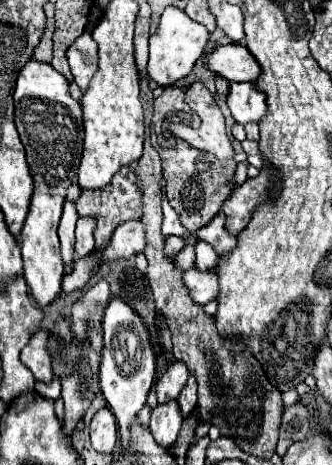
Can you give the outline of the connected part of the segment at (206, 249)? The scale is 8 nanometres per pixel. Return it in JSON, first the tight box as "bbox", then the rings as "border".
{"bbox":[193,241,219,269],"border":[[[199,241],[195,245],[195,265],[193,267],[209,269],[209,267],[213,267],[217,263],[217,259],[219,259],[219,255],[215,253],[215,249],[211,245],[207,245],[203,241]]]}

